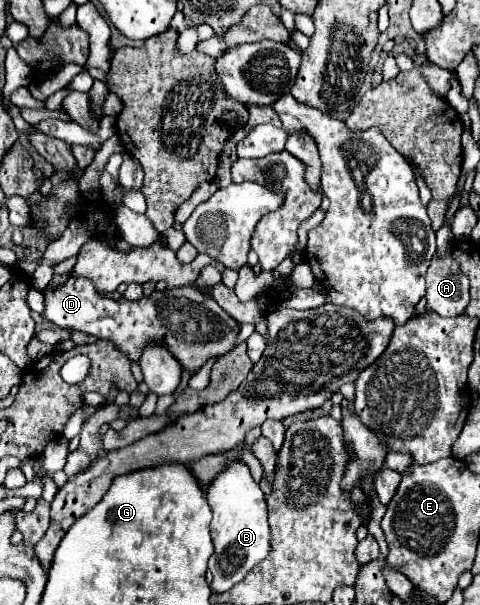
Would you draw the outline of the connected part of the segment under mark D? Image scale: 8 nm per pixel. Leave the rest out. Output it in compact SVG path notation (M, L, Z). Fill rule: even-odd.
M54 274L50 284L44 288L44 312L42 318L56 324L58 328L82 330L96 336L98 340L108 340L118 352L126 354L130 360L138 360L142 348L148 342L160 340L178 358L184 370L196 372L206 364L208 358L230 352L236 346L240 326L230 318L214 298L202 294L196 286L152 292L152 296L138 302L128 302L124 298L110 298L96 292L90 286L90 278L76 274Z

